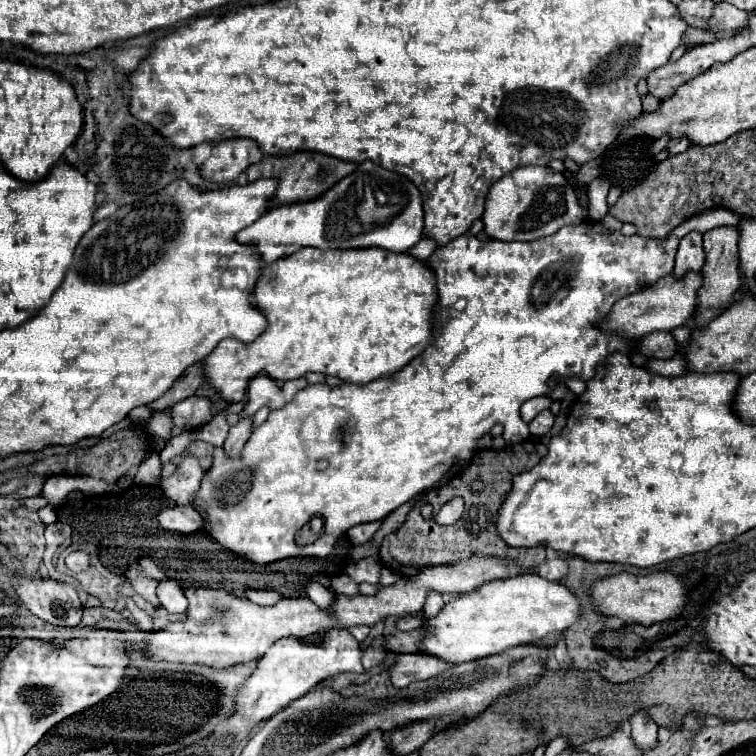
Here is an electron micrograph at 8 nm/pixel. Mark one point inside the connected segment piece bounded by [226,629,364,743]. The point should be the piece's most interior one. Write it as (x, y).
(290, 668)

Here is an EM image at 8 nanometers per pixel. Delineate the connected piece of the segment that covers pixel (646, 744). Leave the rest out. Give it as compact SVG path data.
M636 713L630 719L630 725L632 741L640 751L650 751L658 745L658 725L646 713Z

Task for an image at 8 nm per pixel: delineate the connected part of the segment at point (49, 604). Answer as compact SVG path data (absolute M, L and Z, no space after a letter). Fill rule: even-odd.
M12 577L18 597L40 619L60 627L76 627L82 621L82 603L72 585L52 579L32 581L30 577Z

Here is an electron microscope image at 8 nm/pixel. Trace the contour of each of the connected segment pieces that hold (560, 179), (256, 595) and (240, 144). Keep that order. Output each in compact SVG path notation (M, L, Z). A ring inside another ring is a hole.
M526 167L516 169L510 177L502 177L502 181L494 183L490 197L486 197L482 221L492 239L536 241L536 237L548 237L564 225L586 221L586 211L578 205L576 195L562 173L554 173L550 167Z
M250 589L248 591L248 599L256 605L262 605L262 607L270 607L270 605L276 605L278 599L282 599L284 595L280 595L278 591L256 591L256 589Z
M228 139L212 147L212 155L200 165L200 175L214 183L234 181L248 165L262 159L262 151L252 139Z

